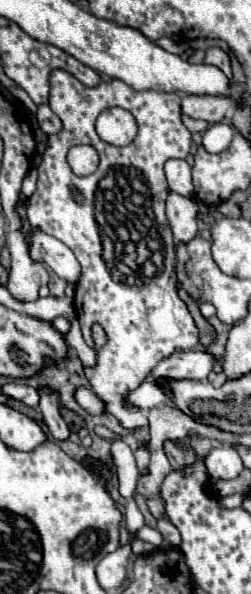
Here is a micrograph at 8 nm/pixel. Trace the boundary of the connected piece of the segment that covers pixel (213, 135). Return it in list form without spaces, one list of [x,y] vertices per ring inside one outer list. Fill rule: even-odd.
[[[217,123],[217,125],[211,125],[205,135],[203,135],[203,147],[209,151],[209,153],[221,153],[229,147],[233,139],[233,127],[227,125],[227,123]]]

